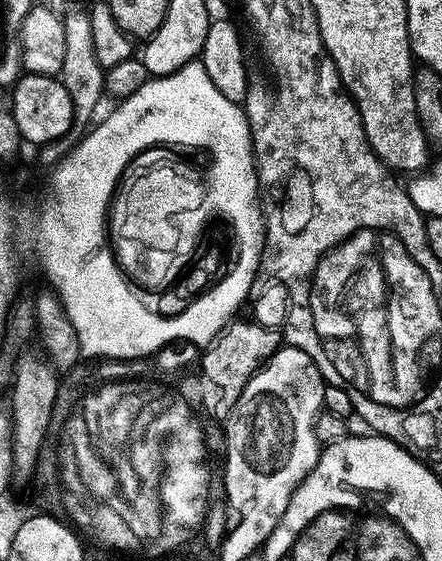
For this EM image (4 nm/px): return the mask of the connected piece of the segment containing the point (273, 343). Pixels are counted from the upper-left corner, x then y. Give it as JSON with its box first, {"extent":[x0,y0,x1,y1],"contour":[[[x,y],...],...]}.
{"extent":[200,320,280,420],"contour":[[[231,320],[200,354],[200,377],[203,390],[200,406],[206,413],[219,420],[230,417],[230,410],[239,400],[248,380],[252,380],[255,372],[261,366],[266,365],[272,355],[280,348],[278,330],[264,328],[253,320],[238,321]]]}

